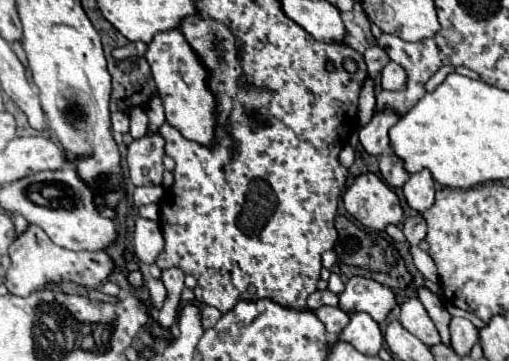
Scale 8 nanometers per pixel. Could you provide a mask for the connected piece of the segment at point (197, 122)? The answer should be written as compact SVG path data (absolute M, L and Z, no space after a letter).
M166 30L158 32L146 50L146 60L152 70L152 78L164 102L166 120L174 124L188 140L210 144L214 138L216 126L216 104L212 92L206 88L208 72L202 68L202 62L194 56L194 50L184 40L180 30Z

